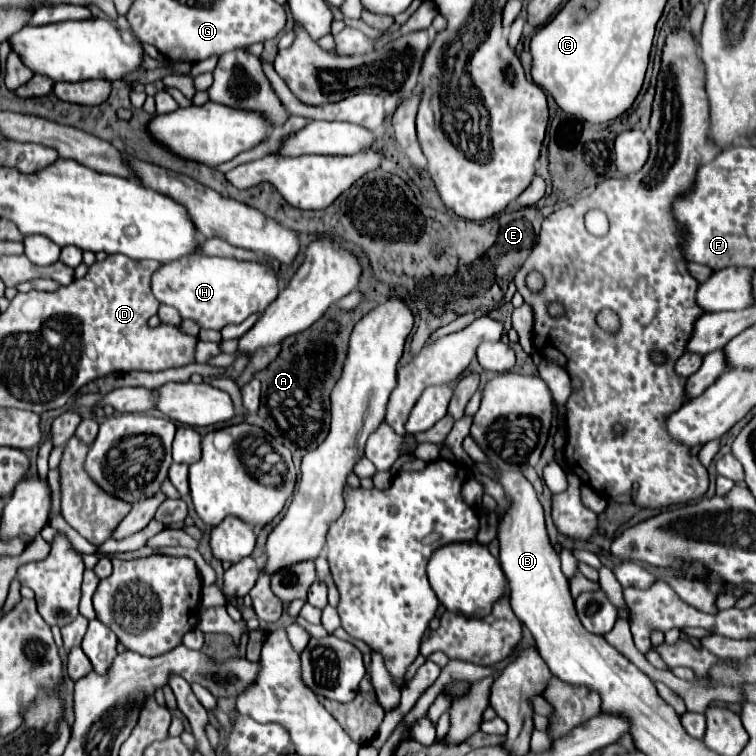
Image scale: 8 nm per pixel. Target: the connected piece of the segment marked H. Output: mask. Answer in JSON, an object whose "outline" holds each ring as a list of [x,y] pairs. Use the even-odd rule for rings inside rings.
{"outline":[[[194,253],[184,261],[162,265],[152,275],[152,293],[160,303],[174,307],[182,319],[192,319],[200,329],[222,331],[226,325],[238,325],[250,315],[262,313],[278,295],[278,279],[264,265]]]}

